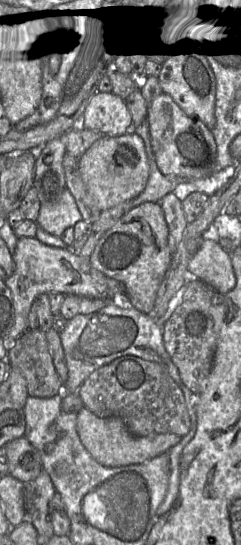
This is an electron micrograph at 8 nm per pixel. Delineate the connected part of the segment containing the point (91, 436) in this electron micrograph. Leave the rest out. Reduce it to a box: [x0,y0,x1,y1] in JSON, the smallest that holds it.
[76,407,181,467]

